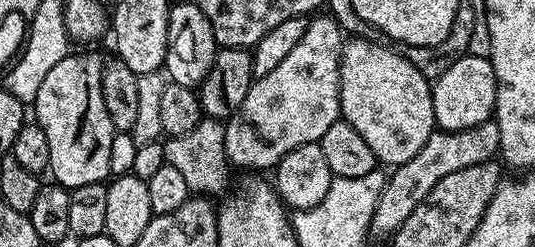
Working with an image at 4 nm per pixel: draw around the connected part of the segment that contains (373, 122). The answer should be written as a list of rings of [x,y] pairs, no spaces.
[[[352,38],[345,43],[344,54],[340,60],[340,115],[350,126],[354,126],[354,130],[358,130],[358,134],[362,134],[366,146],[370,146],[370,150],[374,150],[376,159],[381,165],[399,166],[410,162],[410,158],[414,158],[414,154],[418,154],[418,150],[422,150],[422,146],[426,146],[430,134],[437,131],[438,125],[434,118],[434,106],[432,105],[432,84],[404,57],[403,51],[397,50],[395,47],[392,47],[393,49],[383,48],[382,45],[371,44],[370,41],[371,39],[368,38]]]

